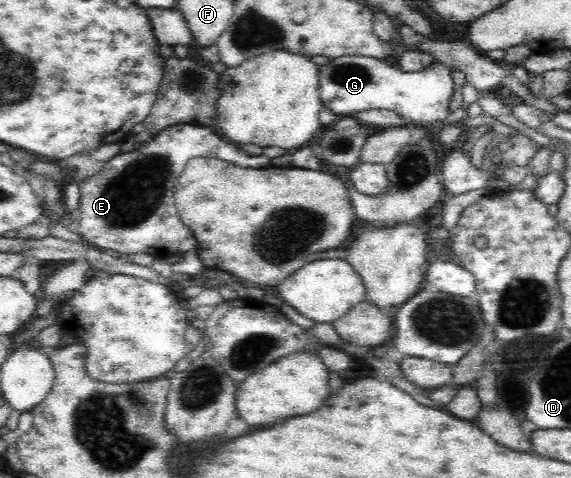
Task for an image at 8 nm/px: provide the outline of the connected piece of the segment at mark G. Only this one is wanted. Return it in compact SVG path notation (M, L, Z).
M341 56L331 58L330 65L319 66L321 103L334 112L338 118L356 112L385 109L396 112L414 126L433 126L446 123L449 116L449 102L455 92L451 68L438 61L419 72L403 72L390 66L384 59L369 56Z

